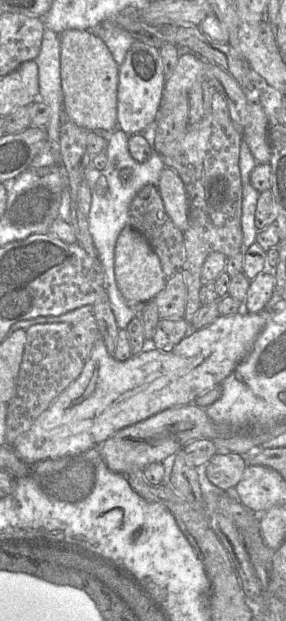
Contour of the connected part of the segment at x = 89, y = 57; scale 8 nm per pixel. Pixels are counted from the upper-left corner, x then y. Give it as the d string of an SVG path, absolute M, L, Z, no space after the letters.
M71 29L59 36L65 115L77 126L92 132L113 132L118 128L119 65L104 41L91 31Z

